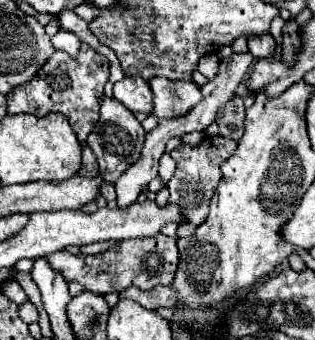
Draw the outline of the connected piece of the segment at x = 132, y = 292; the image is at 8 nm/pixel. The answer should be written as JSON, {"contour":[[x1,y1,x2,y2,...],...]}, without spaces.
{"contour":[[130,287,130,289,124,289,120,293,120,297,130,297,134,301,138,301,142,307,146,309,158,309,158,307,174,307,176,303,176,295,174,295,174,289,168,287,154,287,150,291,142,291,138,287]]}

